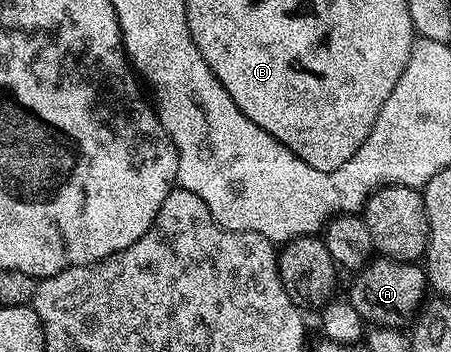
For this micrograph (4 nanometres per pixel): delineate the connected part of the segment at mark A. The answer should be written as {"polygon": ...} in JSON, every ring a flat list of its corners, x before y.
{"polygon":[[375,256,355,273,348,299,363,323,402,328,418,313,419,306,427,297,426,290,428,294,428,279,425,269,418,262,401,262,395,258]]}

